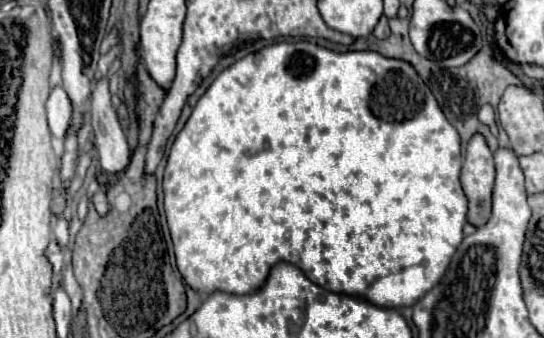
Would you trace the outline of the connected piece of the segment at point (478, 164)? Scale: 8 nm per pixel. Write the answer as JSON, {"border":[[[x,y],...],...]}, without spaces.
{"border":[[[475,134],[465,152],[465,164],[461,168],[461,186],[469,200],[467,220],[475,228],[487,224],[491,216],[491,192],[495,182],[493,152],[481,134]]]}

